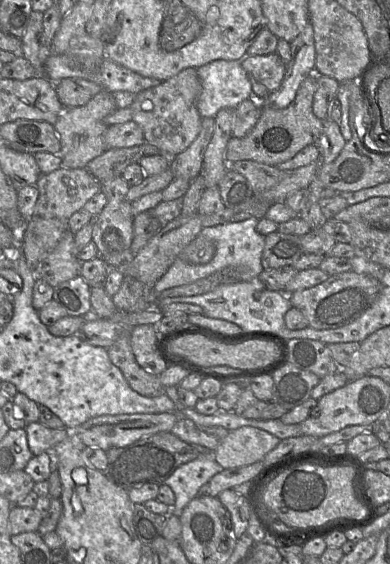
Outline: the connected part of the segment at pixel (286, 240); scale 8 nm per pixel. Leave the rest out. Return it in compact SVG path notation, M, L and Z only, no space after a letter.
M272 232L265 236L262 267L264 270L271 270L293 266L303 253L300 236Z

